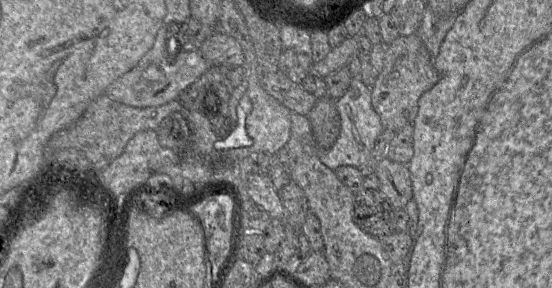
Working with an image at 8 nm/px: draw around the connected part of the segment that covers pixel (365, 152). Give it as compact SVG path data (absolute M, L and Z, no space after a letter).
M353 77L345 94L335 100L340 118L340 129L335 144L330 150L319 150L320 161L329 169L353 166L358 169L366 164L374 164L372 150L379 135L384 130L380 118L371 102L371 88L359 77Z

